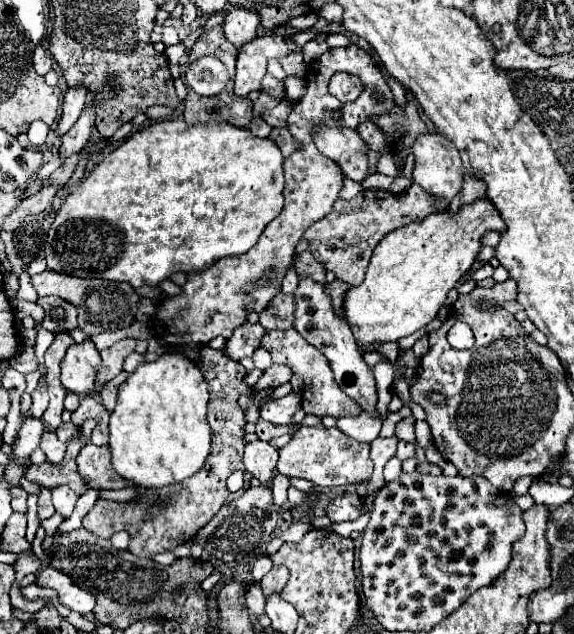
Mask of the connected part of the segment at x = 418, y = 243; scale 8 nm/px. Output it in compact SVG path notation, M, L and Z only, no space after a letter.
M478 198L472 204L460 206L460 210L456 214L452 214L450 210L434 212L418 222L412 222L412 224L402 226L402 228L394 230L392 234L388 234L374 250L364 282L358 286L352 286L346 292L344 314L346 314L348 324L352 326L356 342L370 350L370 346L374 342L400 340L402 336L410 336L412 332L430 324L434 320L434 316L438 314L438 310L444 306L448 292L472 268L478 252L482 250L482 238L490 230L502 234L506 230L506 226L504 226L502 216L496 210L496 206L492 206L492 202L488 198Z

